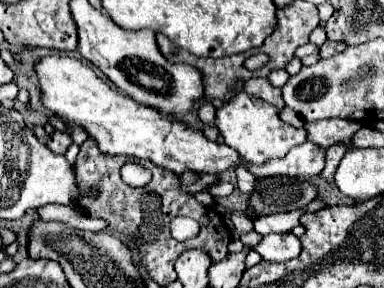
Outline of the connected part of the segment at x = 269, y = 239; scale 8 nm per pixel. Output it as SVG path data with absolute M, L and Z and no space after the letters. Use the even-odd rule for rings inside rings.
M268 234L254 248L268 262L288 262L300 254L300 240L292 234Z

